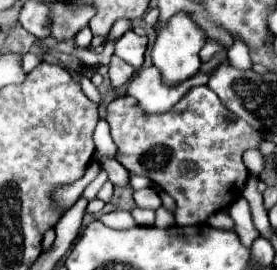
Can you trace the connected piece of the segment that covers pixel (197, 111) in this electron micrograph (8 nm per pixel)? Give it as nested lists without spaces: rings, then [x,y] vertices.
[[[207,86],[191,88],[171,110],[151,116],[145,116],[145,112],[139,110],[137,100],[131,100],[131,96],[119,96],[107,106],[105,120],[109,122],[113,142],[119,148],[117,160],[131,174],[147,176],[161,190],[165,190],[169,196],[175,198],[177,206],[173,214],[175,224],[179,226],[205,224],[211,214],[231,206],[237,198],[241,198],[245,180],[249,176],[241,156],[247,148],[257,148],[261,142],[259,132],[255,132],[255,128],[251,128],[245,120],[235,118]]]

